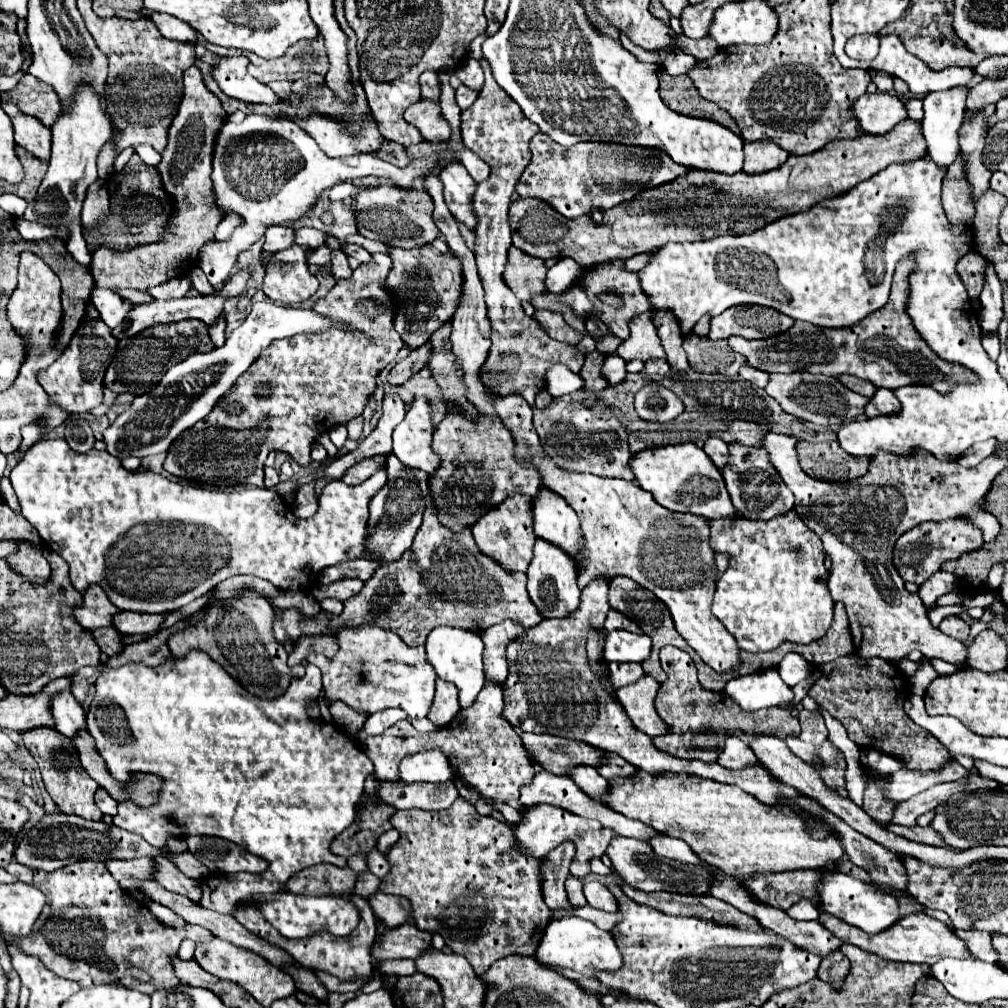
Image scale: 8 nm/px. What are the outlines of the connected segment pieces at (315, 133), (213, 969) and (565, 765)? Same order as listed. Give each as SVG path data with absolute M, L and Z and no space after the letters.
M310 113L306 119L294 119L308 131L318 147L330 157L348 157L358 153L376 153L382 147L380 131L368 123L358 133L350 133L342 119L332 119L320 113Z
M214 937L214 939L206 941L206 943L198 943L196 951L194 951L194 959L204 971L208 971L208 973L212 973L212 975L216 975L220 979L240 983L262 1007L270 1007L272 1001L284 999L294 991L294 981L290 979L290 975L286 971L274 967L264 957L260 957L260 955L248 951L248 949L240 949L240 947L236 947L236 945L228 943L228 941L218 939L218 937Z
M522 733L520 739L532 763L540 765L542 769L554 775L568 775L568 771L580 763L596 767L598 759L606 755L604 751L598 751L596 747L590 747L586 743L578 743L574 739L564 739L554 735Z

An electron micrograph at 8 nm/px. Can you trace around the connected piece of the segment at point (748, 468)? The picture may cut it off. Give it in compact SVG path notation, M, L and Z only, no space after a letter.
M732 443L730 463L726 471L722 471L722 477L726 481L732 505L746 519L772 519L794 509L794 495L790 495L788 487L782 483L782 479L778 479L778 471L770 467L766 451L762 451L760 447L742 447L738 443Z

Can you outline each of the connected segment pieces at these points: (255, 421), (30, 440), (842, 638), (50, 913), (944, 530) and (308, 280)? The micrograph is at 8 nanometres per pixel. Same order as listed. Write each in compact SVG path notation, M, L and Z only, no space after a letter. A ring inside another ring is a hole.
M372 253L372 261L370 261L370 263L362 263L362 265L352 273L350 279L344 279L342 283L336 283L336 285L328 291L328 295L324 295L322 299L318 299L312 309L317 313L332 318L334 325L332 325L330 329L326 329L326 331L304 333L304 335L294 335L294 337L290 337L290 339L274 341L272 347L268 347L268 349L264 351L262 359L258 359L258 363L252 363L252 365L250 365L250 371L246 371L244 375L240 375L238 383L216 403L216 407L212 409L212 413L210 413L206 419L198 421L190 431L184 431L184 433L172 443L172 447L168 449L168 457L166 457L166 461L164 461L164 469L166 469L168 473L180 477L180 479L186 479L186 481L194 483L194 485L226 485L226 487L228 487L228 485L256 485L256 487L264 487L264 471L262 471L262 467L264 467L264 461L266 461L266 457L268 457L270 451L286 451L298 465L308 467L308 465L312 463L310 451L312 451L312 443L316 441L316 435L322 435L322 433L330 431L330 429L336 427L336 425L346 425L352 417L358 417L358 415L364 411L368 399L372 397L372 393L374 393L374 389L376 389L376 377L378 377L378 373L396 357L396 353L398 353L400 347L402 347L400 335L394 331L394 325L392 325L398 307L394 305L390 293L388 293L386 287L384 287L386 275L388 275L390 267L392 267L392 259L390 259L388 255L384 255L384 253ZM342 321L350 323L350 325L352 325L352 331L342 331L342 329L338 327Z
M34 423L34 425L27 425L21 429L22 435L22 443L20 443L20 447L18 449L19 458L18 462L22 460L26 451L34 445L34 443L38 443L40 441L40 427L38 427L38 423Z
M836 603L834 607L834 621L828 629L828 633L820 639L820 665L830 663L842 655L854 653L854 643L850 643L850 629L848 619L842 603Z
M78 861L52 873L34 871L34 885L38 885L38 889L46 895L46 909L38 917L32 935L20 939L20 947L28 955L36 955L56 975L76 981L80 983L80 987L116 983L146 995L152 995L158 989L178 985L172 957L176 957L178 947L186 937L186 929L174 929L158 923L148 907L144 907L132 895L126 895L126 891L118 887L118 881L106 871L104 863Z
M965 518L947 519L940 522L924 522L910 531L906 531L896 547L894 547L894 565L900 571L904 581L912 581L916 585L926 583L944 561L958 559L964 553L976 551L984 545L982 531L976 529L972 523Z
M292 245L274 255L266 267L262 285L266 297L282 305L292 305L312 297L318 291L320 283L310 274L304 261L304 251L306 247Z

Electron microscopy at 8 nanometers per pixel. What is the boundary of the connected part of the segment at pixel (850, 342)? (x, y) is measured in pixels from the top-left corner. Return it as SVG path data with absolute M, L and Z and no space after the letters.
M912 257L902 259L902 263L896 269L892 293L886 307L882 307L882 311L876 311L874 315L868 315L866 319L862 319L852 327L824 329L806 321L796 321L786 333L776 337L758 339L758 341L744 339L744 337L730 337L728 343L732 351L744 355L750 367L766 373L808 371L808 373L824 373L832 377L848 373L884 389L922 383L934 387L936 391L946 393L954 387L954 383L974 379L974 375L970 375L970 371L966 371L964 367L954 367L954 363L946 363L934 357L932 351L926 347L926 343L922 343L920 335L914 333L910 317L904 311L906 295L908 295L908 275L912 267L914 267Z

